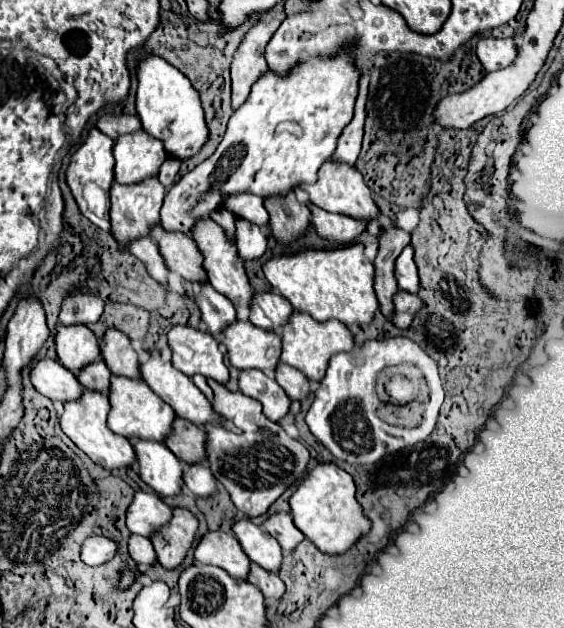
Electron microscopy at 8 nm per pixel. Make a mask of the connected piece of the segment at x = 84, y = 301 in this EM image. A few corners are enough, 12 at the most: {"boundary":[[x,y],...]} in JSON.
{"boundary":[[90,293],[64,301],[62,325],[96,323],[104,311]]}

